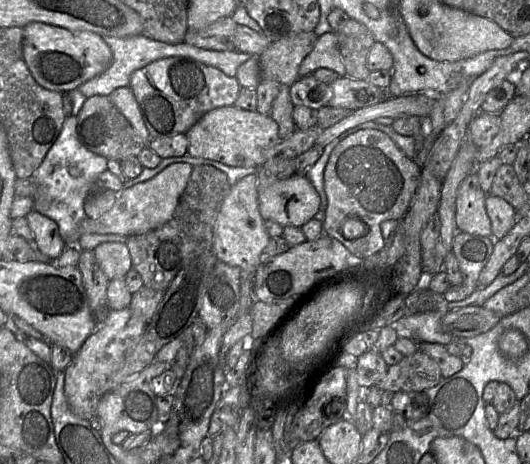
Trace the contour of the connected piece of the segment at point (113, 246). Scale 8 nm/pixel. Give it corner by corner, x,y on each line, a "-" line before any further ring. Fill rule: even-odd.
104,242
94,249
94,254
99,267
110,281
125,277
132,269
127,243

